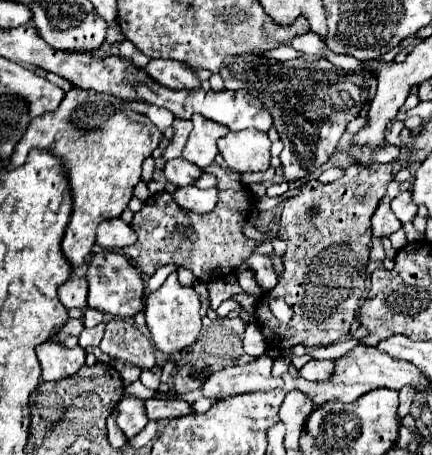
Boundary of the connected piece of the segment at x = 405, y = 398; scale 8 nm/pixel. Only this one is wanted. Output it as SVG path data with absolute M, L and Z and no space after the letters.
M402 388L400 390L400 406L398 406L398 420L404 420L404 416L408 414L410 410L410 404L414 402L414 396L416 392L412 388Z

